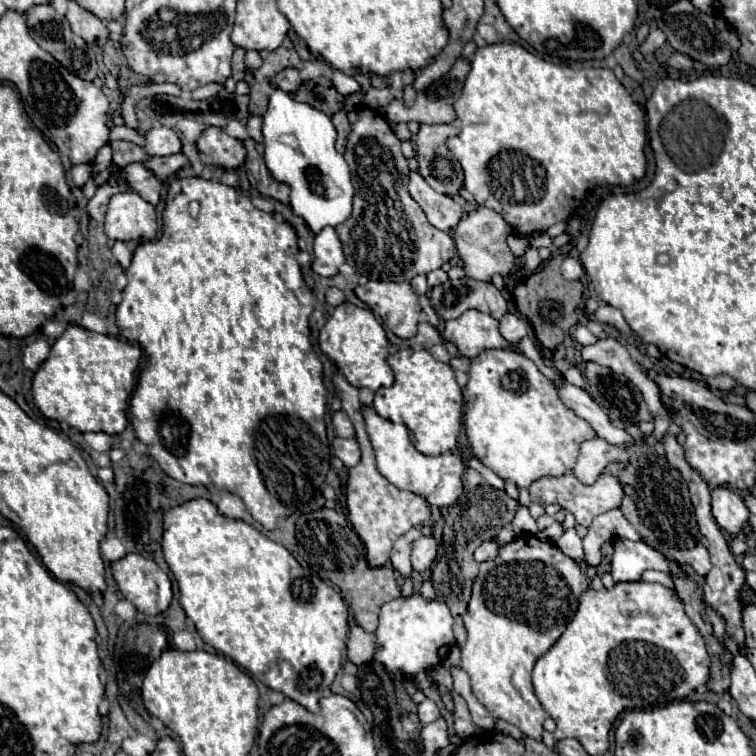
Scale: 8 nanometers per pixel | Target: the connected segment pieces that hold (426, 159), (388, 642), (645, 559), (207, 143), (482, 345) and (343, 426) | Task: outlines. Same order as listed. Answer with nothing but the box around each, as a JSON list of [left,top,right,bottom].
[[416,125,464,195],[374,595,456,677],[610,537,686,583],[198,127,246,169],[444,309,510,359],[332,411,354,437]]

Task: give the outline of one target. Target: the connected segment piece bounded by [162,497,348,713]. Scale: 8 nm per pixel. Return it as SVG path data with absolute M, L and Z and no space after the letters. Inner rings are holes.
M202 497L164 513L162 551L178 581L179 603L194 621L198 635L268 687L282 691L288 699L318 713L318 701L332 685L346 649L348 607L342 595L318 575L302 569L284 545L268 539L246 521L224 517L214 503Z

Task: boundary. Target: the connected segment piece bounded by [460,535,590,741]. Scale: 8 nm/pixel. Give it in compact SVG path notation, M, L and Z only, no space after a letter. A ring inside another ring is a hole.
M534 535L516 537L512 543L504 545L496 559L480 563L480 573L474 579L472 599L464 615L468 639L462 645L460 667L464 667L464 671L470 675L472 691L478 697L478 701L490 711L490 715L494 719L514 723L530 739L542 741L542 723L546 719L546 711L542 709L532 689L532 667L536 659L544 655L564 633L566 625L572 621L578 609L576 595L582 595L586 587L590 587L590 581L582 573L578 563L566 557L554 543L540 541Z

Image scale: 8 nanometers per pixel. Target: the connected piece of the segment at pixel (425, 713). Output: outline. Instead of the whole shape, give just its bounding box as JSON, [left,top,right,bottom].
[418,699,440,725]

